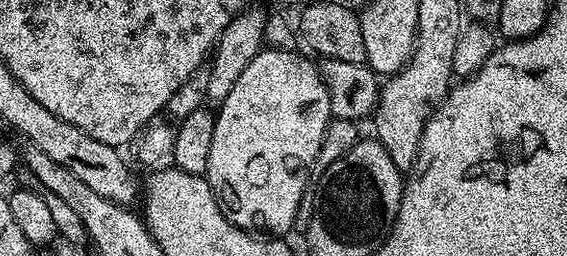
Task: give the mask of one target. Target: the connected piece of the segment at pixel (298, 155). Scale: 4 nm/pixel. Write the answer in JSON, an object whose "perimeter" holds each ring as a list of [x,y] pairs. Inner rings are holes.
{"perimeter":[[[264,47],[257,53],[249,66],[242,71],[240,78],[233,85],[233,90],[229,91],[228,97],[218,105],[215,112],[215,125],[213,126],[213,147],[209,149],[209,166],[206,170],[207,181],[229,222],[233,222],[238,228],[246,228],[256,234],[287,234],[295,226],[297,218],[297,206],[301,206],[301,194],[309,191],[309,177],[311,176],[311,163],[317,158],[317,150],[321,150],[321,142],[325,138],[327,125],[331,123],[331,103],[329,102],[329,90],[323,81],[323,75],[318,67],[310,64],[305,57],[299,56],[298,51],[286,52],[276,48]]]}

